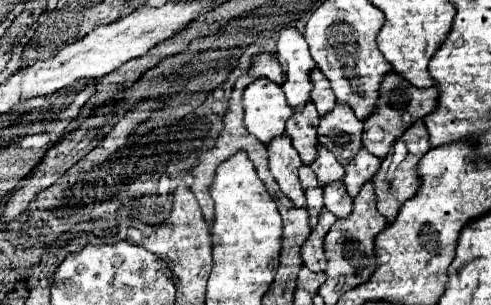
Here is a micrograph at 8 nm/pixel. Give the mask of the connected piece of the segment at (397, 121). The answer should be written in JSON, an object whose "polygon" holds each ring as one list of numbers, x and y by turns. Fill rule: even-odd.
{"polygon":[[392,72,390,76,386,76,386,80,382,82,382,96,378,98,378,112,374,112,374,116,370,116,370,120,364,120,364,134,362,134,362,142,364,148,368,152,372,152,378,158,384,158,390,150,390,146,394,146,394,142,406,132,406,128,410,128,416,120,432,114,438,106,438,88,414,88,410,82,406,82,400,74]]}

